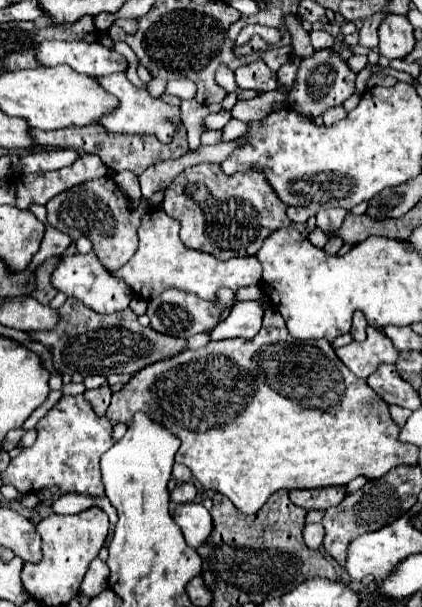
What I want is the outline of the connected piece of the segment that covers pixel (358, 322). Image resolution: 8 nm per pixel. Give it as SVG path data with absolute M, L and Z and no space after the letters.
M357 311L357 315L353 315L353 327L351 327L351 335L353 335L353 339L355 341L363 341L365 339L365 329L367 329L367 319L365 319L365 315L361 313L361 311Z

